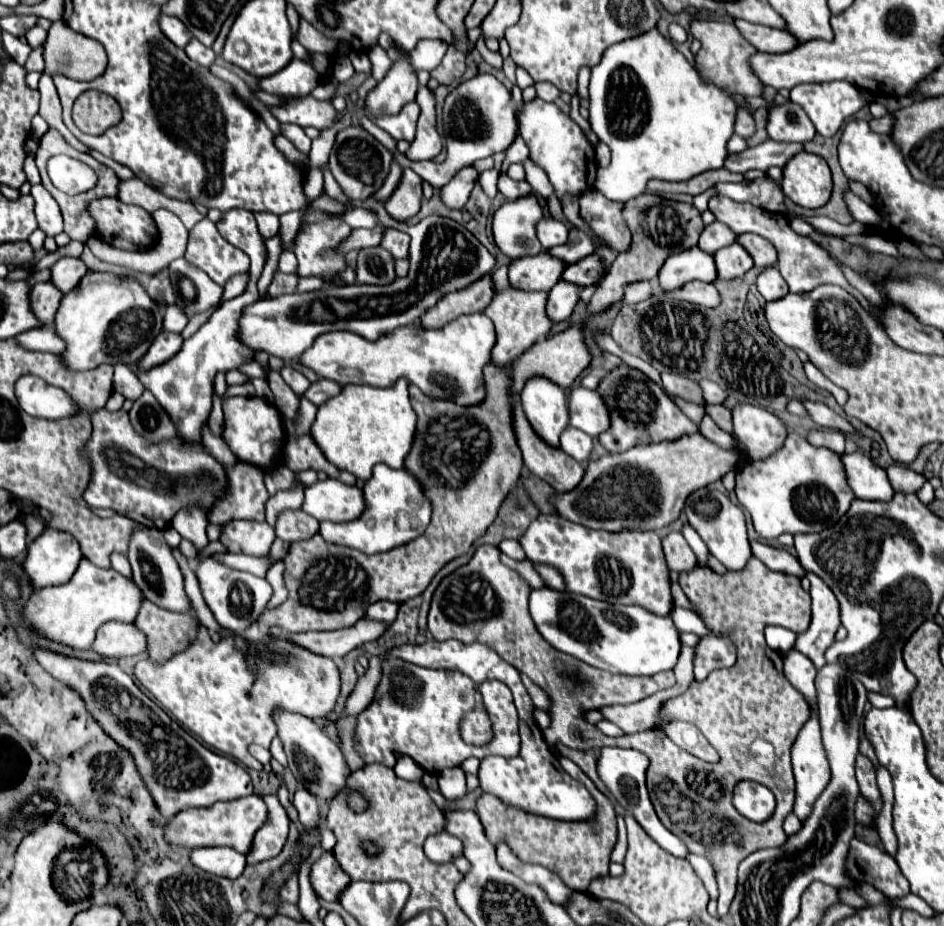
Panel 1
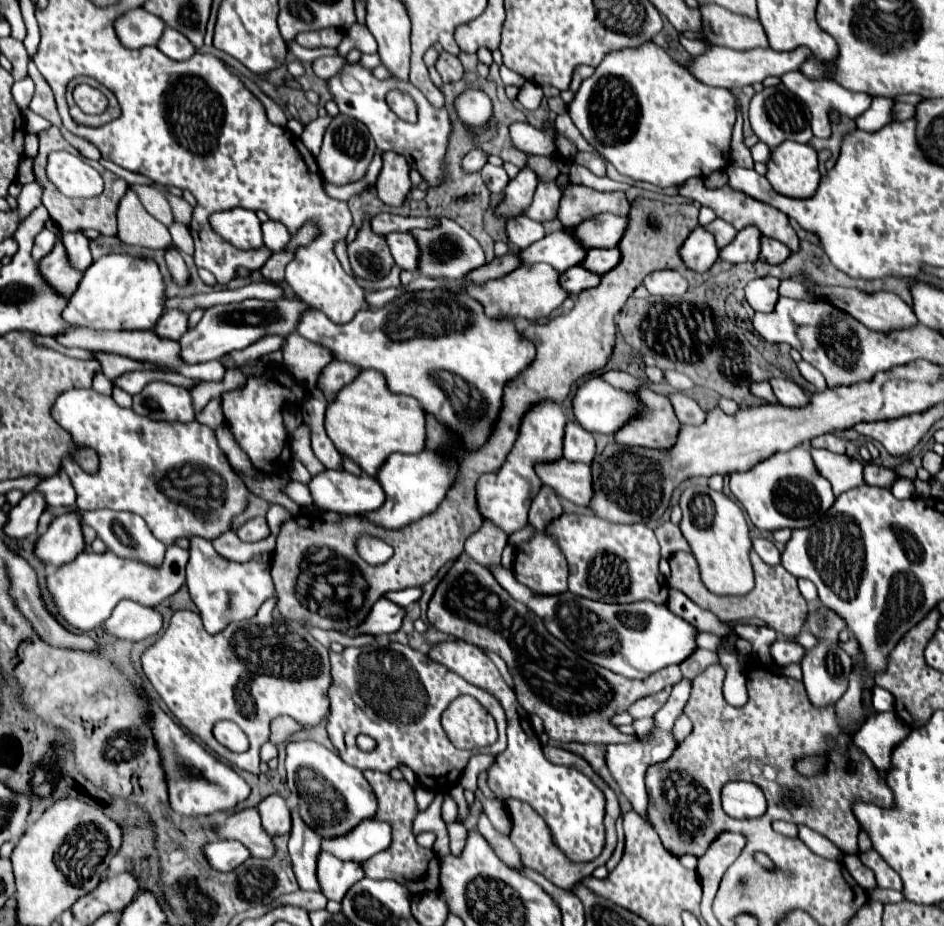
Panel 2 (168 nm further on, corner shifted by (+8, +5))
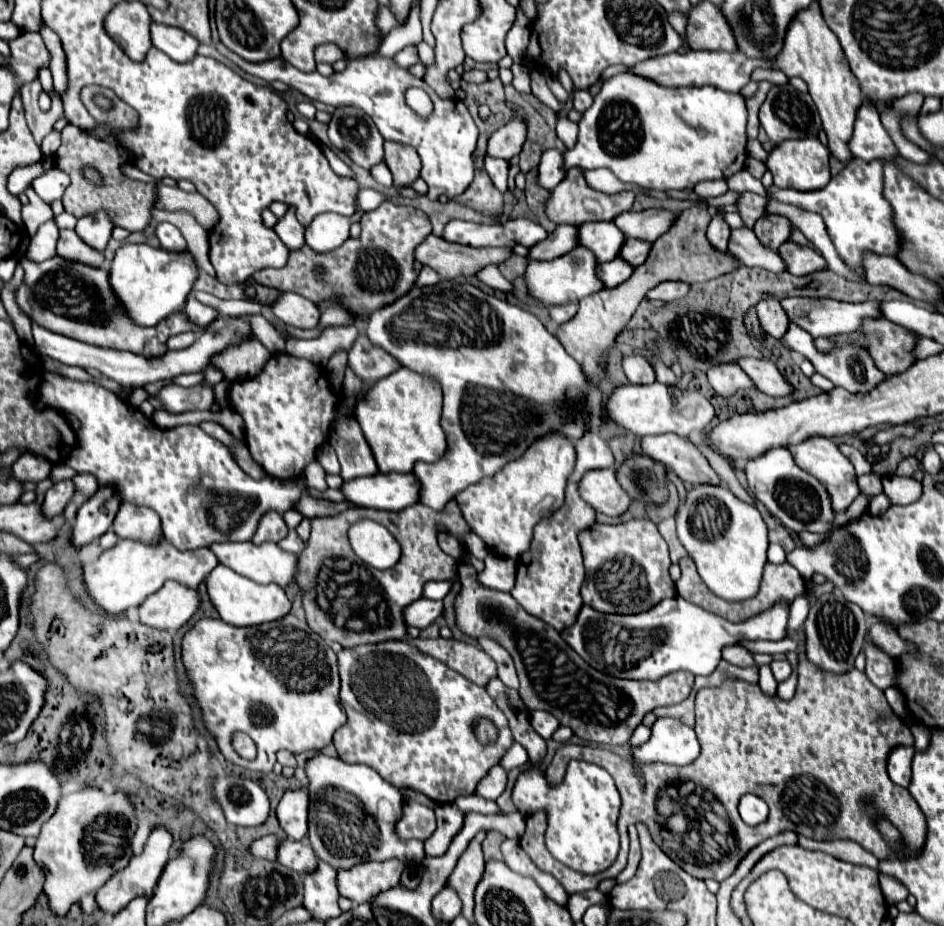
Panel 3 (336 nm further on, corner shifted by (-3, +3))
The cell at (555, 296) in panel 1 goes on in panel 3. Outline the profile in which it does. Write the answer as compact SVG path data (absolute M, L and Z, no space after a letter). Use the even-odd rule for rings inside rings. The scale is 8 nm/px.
M616 257L610 263L598 265L598 279L602 279L604 287L618 287L620 283L624 283L632 275L632 271L634 269L626 261Z

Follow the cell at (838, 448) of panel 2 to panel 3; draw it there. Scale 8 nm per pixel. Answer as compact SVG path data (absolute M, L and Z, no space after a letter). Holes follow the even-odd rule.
M838 445L840 451L852 461L854 469L856 469L856 475L864 475L864 473L870 473L870 463L866 459L866 455L862 455L858 449L854 449L852 445Z

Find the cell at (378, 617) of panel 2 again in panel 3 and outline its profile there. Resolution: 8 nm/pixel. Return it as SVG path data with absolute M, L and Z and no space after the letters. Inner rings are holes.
M418 599L410 603L410 607L402 609L406 627L418 627L418 629L428 627L440 615L442 615L442 601L432 601L432 599Z

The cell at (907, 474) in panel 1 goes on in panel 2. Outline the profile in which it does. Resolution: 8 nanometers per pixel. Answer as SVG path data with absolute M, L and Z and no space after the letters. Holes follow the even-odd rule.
M865 463L863 467L863 481L871 487L891 487L895 479L895 471L881 467L877 463Z

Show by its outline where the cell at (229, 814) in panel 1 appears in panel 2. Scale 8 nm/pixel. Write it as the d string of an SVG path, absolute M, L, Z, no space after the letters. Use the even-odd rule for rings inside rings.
M243 809L239 813L227 815L223 825L217 825L217 835L221 839L237 839L251 851L251 857L269 859L275 855L273 837L263 829L257 809Z

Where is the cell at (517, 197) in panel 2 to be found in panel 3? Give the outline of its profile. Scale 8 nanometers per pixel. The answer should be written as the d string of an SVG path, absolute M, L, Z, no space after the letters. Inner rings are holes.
M556 149L546 151L538 165L538 185L546 191L552 191L564 179L564 175L566 173L562 165L562 153Z

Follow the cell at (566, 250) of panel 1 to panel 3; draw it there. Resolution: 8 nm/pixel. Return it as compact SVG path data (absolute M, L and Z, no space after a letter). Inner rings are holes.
M646 209L640 213L636 213L636 211L622 213L612 223L628 239L646 239L648 243L652 243L654 239L658 239L658 235L668 231L674 217L676 215L666 209Z

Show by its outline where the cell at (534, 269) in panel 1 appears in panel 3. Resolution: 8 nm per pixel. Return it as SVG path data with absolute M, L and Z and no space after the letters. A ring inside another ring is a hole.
M584 223L578 227L578 245L590 247L598 263L606 263L620 253L624 233L614 223Z

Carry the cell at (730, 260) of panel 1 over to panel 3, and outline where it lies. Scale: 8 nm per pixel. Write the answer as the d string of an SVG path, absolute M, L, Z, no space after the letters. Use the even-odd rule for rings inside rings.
M766 215L754 225L754 233L758 235L758 239L762 239L762 243L766 243L766 247L770 247L772 251L778 251L780 243L788 241L790 229L792 223L782 215Z

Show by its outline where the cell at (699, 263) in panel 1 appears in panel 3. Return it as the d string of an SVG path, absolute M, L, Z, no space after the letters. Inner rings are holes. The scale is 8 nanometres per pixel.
M714 215L710 225L708 225L708 231L706 231L706 237L710 241L710 245L716 249L716 251L726 251L728 247L728 237L730 237L730 227L722 221L720 215Z

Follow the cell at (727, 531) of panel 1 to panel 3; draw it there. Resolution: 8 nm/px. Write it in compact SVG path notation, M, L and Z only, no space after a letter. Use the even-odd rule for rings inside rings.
M698 485L676 513L680 543L694 559L700 577L712 593L726 601L742 601L758 595L766 563L766 523L756 507L746 505L720 485Z

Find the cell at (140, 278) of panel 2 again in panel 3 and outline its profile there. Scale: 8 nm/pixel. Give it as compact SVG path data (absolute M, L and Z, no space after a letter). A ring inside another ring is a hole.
M122 245L114 255L108 279L114 289L114 297L122 303L132 323L148 327L160 323L170 313L180 311L196 281L196 275L196 263L190 253L170 253L150 245Z

